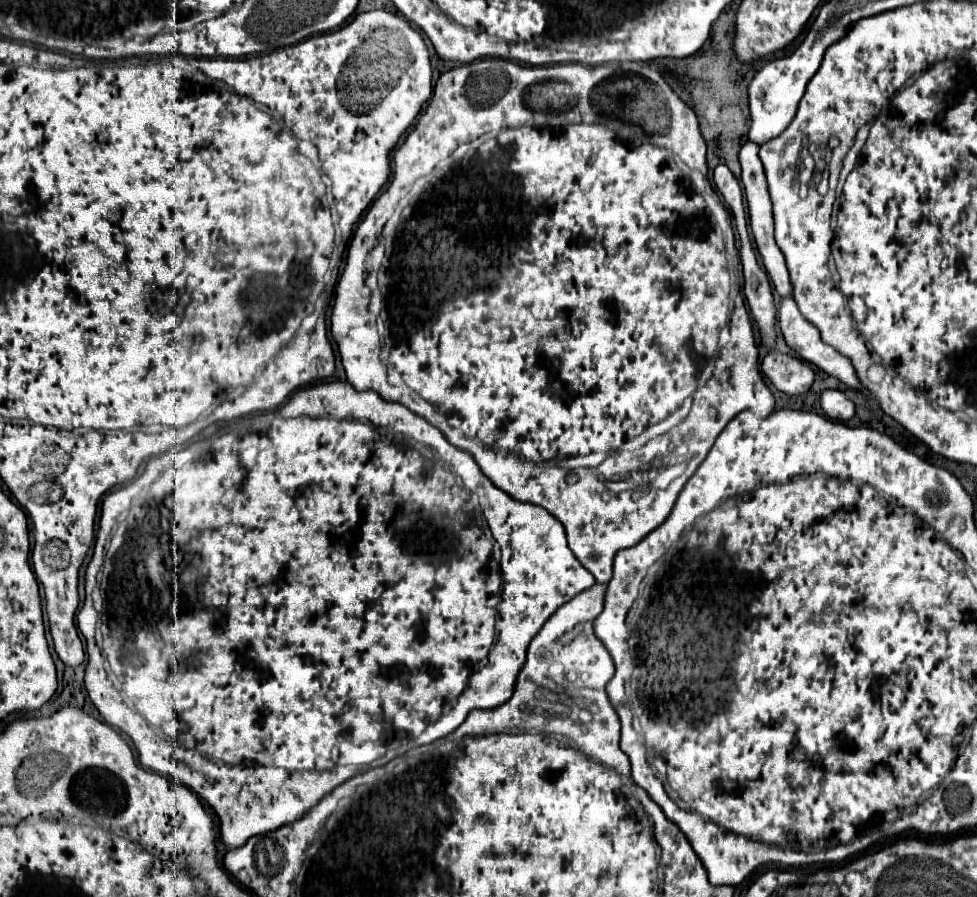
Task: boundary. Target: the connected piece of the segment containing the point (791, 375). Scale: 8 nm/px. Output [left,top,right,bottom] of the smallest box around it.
[761,351,815,395]

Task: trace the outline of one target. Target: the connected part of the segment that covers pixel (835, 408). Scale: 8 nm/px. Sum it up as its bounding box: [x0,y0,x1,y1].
[819,389,855,421]

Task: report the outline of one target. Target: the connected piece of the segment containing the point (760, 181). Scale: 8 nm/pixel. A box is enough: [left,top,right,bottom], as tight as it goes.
[739,141,791,295]

